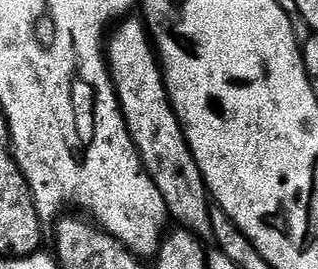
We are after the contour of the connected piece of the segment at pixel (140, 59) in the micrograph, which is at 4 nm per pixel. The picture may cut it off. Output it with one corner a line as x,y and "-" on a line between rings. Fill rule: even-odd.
136,18
121,23
119,27
116,25
105,42
105,57
111,79
115,81
119,108
123,111
127,131
141,156
143,166
149,172
153,184
157,184
157,192
161,192
165,200
168,215
174,221
176,218
179,221
176,223
182,229
207,240
211,234
213,202
201,176
201,168
197,168
197,160
183,135
183,125
171,107
153,39
146,25

